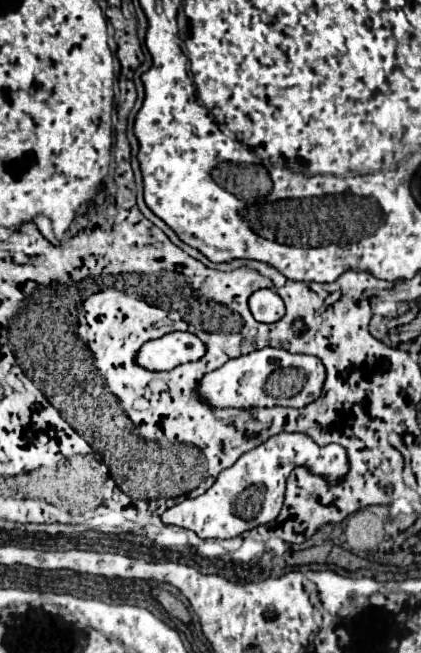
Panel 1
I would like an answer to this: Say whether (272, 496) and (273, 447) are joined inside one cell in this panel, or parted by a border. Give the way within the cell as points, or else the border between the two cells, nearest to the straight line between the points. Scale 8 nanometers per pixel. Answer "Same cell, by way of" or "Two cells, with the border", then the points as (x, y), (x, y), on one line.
Same cell, by way of (269, 472)

